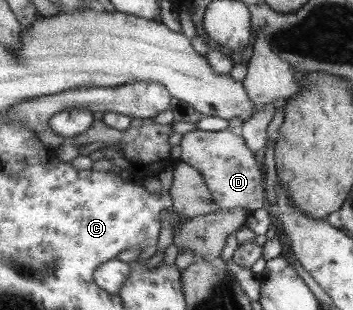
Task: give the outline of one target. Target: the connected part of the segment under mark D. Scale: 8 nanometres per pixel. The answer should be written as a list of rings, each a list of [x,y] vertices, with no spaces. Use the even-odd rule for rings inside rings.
[[[196,128],[182,135],[179,143],[181,156],[178,161],[193,166],[201,173],[219,209],[244,208],[250,214],[264,207],[264,189],[252,150],[248,151],[244,142],[242,136],[236,137],[226,129],[213,132]]]

